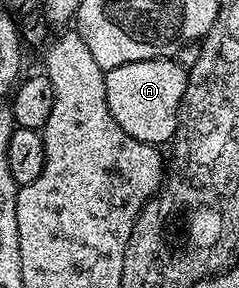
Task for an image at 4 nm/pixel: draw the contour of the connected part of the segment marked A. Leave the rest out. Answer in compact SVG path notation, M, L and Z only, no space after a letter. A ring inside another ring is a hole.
M173 57L164 59L148 59L147 61L131 61L127 65L110 67L105 73L105 96L107 97L107 109L111 109L111 117L119 121L119 129L135 141L143 141L154 145L168 144L177 134L177 114L181 108L181 102L187 89L189 76L186 68L177 64Z

